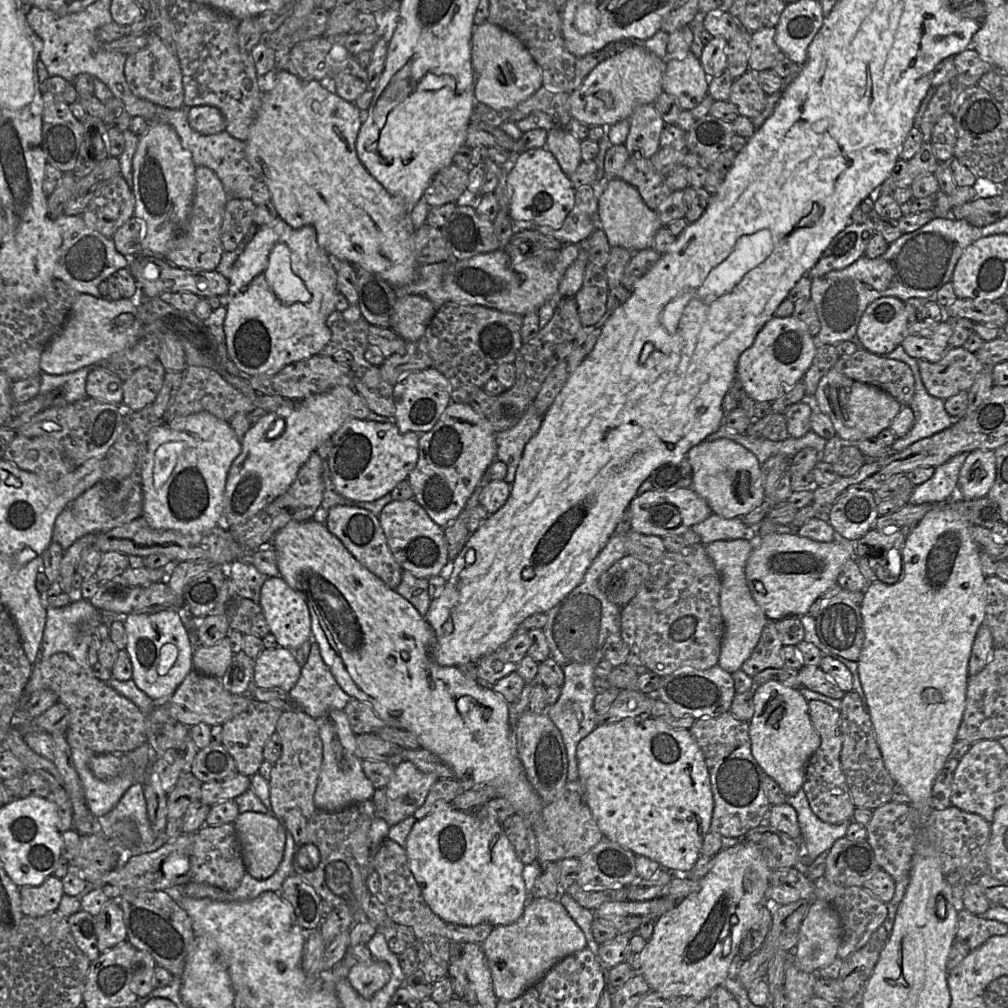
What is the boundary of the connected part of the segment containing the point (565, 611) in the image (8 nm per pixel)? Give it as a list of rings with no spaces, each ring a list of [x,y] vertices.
[[[613,535],[587,569],[581,583],[561,602],[550,609],[543,628],[550,648],[550,657],[564,672],[564,683],[557,702],[545,708],[545,713],[559,729],[565,745],[568,770],[567,781],[578,780],[576,749],[578,743],[590,734],[596,725],[593,702],[598,694],[594,688],[595,668],[605,651],[622,640],[620,619],[622,607],[608,600],[599,588],[599,578],[614,563],[627,556],[626,535]]]

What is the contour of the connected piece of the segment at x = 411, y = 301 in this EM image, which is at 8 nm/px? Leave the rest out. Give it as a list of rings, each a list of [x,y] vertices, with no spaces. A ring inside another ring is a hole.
[[[408,294],[398,297],[390,329],[406,342],[418,342],[436,311],[432,302],[423,296]]]

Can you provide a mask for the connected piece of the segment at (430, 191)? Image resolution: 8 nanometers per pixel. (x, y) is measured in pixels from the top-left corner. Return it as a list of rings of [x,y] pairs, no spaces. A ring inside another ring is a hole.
[[[450,164],[437,172],[423,193],[430,207],[455,203],[467,189],[467,172],[455,164]]]

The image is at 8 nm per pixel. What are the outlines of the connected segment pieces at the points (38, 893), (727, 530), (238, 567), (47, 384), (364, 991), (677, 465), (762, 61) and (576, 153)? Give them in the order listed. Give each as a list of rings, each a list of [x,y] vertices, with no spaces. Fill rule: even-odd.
[[[50,875],[40,886],[19,887],[24,916],[41,917],[57,910],[64,895],[61,880]]]
[[[714,513],[702,522],[693,525],[691,529],[700,536],[703,545],[718,540],[745,539],[750,541],[759,536],[758,525],[746,525],[742,517],[726,519]]]
[[[236,560],[223,566],[226,569],[226,578],[231,578],[236,586],[236,597],[247,598],[260,603],[261,588],[270,578],[263,574],[250,562]]]
[[[95,366],[83,367],[77,371],[52,375],[41,373],[39,394],[47,394],[59,391],[59,395],[52,401],[52,406],[65,406],[87,398],[86,380],[87,376]]]
[[[370,959],[367,962],[350,963],[347,979],[365,999],[370,999],[390,980],[391,968],[387,962]]]
[[[686,457],[667,462],[656,468],[649,476],[656,490],[676,490],[692,486],[692,467]]]
[[[762,28],[751,34],[749,70],[760,72],[772,69],[780,48],[775,43],[776,28]]]
[[[554,126],[548,132],[545,149],[552,153],[562,171],[570,176],[582,162],[580,143],[566,128]]]

